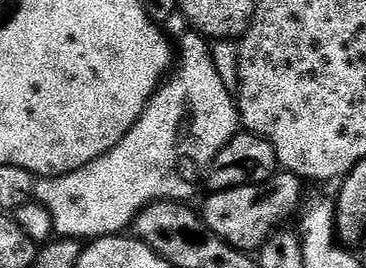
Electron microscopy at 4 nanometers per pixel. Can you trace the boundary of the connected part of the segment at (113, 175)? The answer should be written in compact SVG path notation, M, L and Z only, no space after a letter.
M189 30L189 33L181 40L181 48L179 44L179 55L175 60L175 67L172 69L171 75L162 83L149 100L149 105L143 110L143 114L135 122L135 126L131 126L131 130L123 137L115 147L107 150L107 154L103 154L99 158L95 158L95 162L87 162L87 166L83 166L79 170L75 170L71 174L63 174L62 176L42 176L38 179L33 195L36 203L41 204L48 209L53 218L54 233L61 238L70 238L79 242L95 241L100 236L115 236L124 233L126 229L132 225L137 219L137 215L149 204L158 202L189 202L192 196L196 194L197 187L202 187L203 181L206 179L209 168L215 162L215 158L223 150L223 146L227 146L227 142L231 142L233 137L239 132L239 113L237 110L237 100L231 88L225 85L225 80L221 77L221 72L217 69L217 60L213 57L210 41L206 37L198 34L196 31Z

